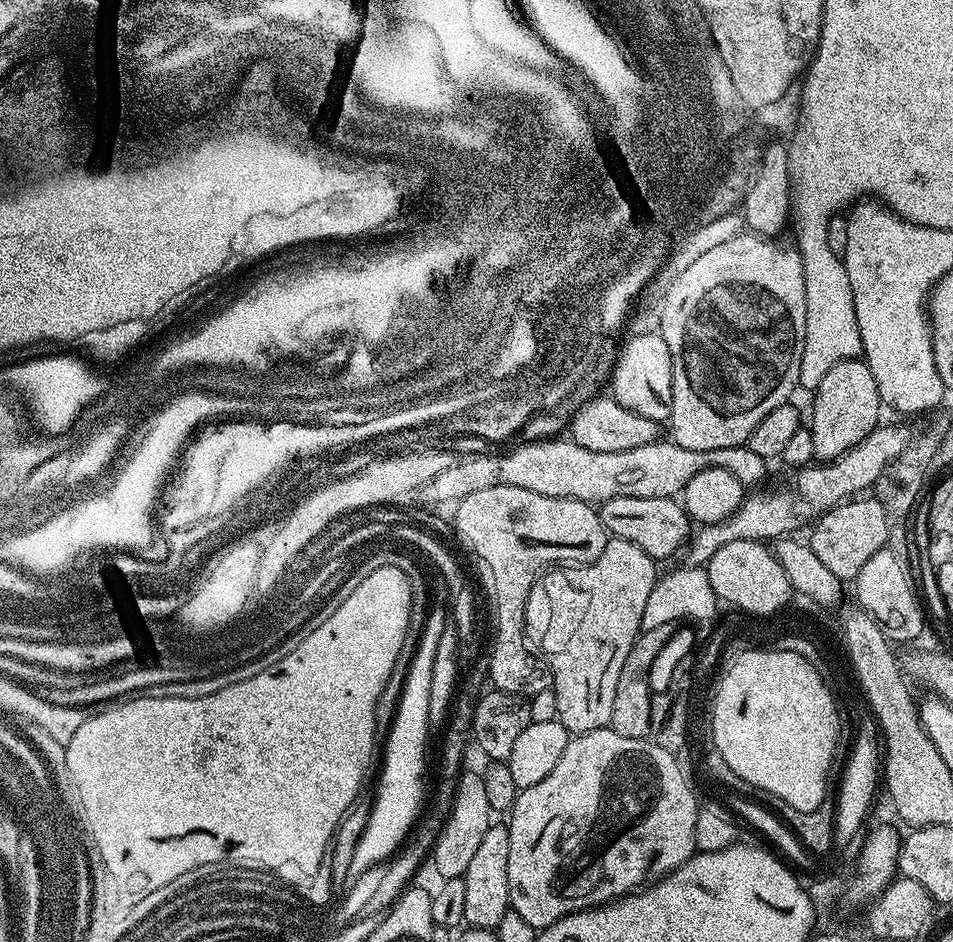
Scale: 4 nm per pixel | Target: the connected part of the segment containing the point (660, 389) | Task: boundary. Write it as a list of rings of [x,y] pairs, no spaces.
[[[655,331],[645,336],[636,336],[633,340],[625,339],[619,349],[616,364],[610,377],[610,395],[626,410],[634,410],[634,414],[642,414],[642,418],[650,418],[664,422],[672,414],[672,359],[666,342]]]

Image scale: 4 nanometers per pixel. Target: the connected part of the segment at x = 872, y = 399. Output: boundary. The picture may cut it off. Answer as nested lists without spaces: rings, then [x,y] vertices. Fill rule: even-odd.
[[[863,359],[838,362],[818,382],[814,390],[816,396],[812,400],[812,437],[814,438],[814,454],[816,460],[827,462],[837,460],[846,450],[858,446],[881,423],[882,405],[878,394],[878,382],[874,382],[874,374],[870,374],[870,366]]]

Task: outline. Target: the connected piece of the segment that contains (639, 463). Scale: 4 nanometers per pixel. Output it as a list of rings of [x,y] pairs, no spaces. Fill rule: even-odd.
[[[537,438],[521,443],[521,448],[504,452],[501,456],[465,455],[454,466],[443,470],[424,486],[425,505],[438,502],[459,503],[470,494],[490,490],[490,486],[522,486],[522,490],[534,490],[534,494],[546,494],[550,498],[581,500],[593,506],[604,504],[610,498],[673,498],[679,497],[684,487],[699,472],[709,468],[725,468],[745,486],[760,486],[769,465],[754,450],[746,446],[730,446],[726,450],[686,450],[671,439],[661,438],[638,450],[599,452],[578,446],[571,438]]]

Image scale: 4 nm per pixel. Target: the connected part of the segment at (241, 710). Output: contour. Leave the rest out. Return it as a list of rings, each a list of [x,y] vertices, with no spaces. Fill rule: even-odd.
[[[382,566],[367,576],[350,593],[346,602],[337,604],[315,627],[305,631],[294,654],[286,654],[282,662],[262,670],[262,674],[254,674],[254,678],[246,678],[246,682],[226,686],[226,690],[218,690],[218,694],[206,694],[206,698],[154,698],[140,694],[135,698],[121,699],[97,711],[100,712],[97,716],[85,718],[82,726],[74,732],[74,738],[66,742],[64,760],[68,763],[68,772],[72,775],[78,797],[86,802],[90,828],[97,831],[96,841],[105,870],[109,876],[120,880],[120,888],[151,895],[166,883],[174,882],[182,874],[196,870],[207,861],[224,862],[228,854],[234,858],[258,860],[262,866],[274,866],[273,874],[279,870],[285,876],[284,884],[288,886],[293,880],[305,881],[306,874],[315,870],[314,860],[319,860],[316,852],[333,843],[342,814],[348,812],[360,796],[364,775],[372,764],[372,751],[378,748],[375,707],[402,650],[411,610],[412,588],[408,576],[396,566]]]

